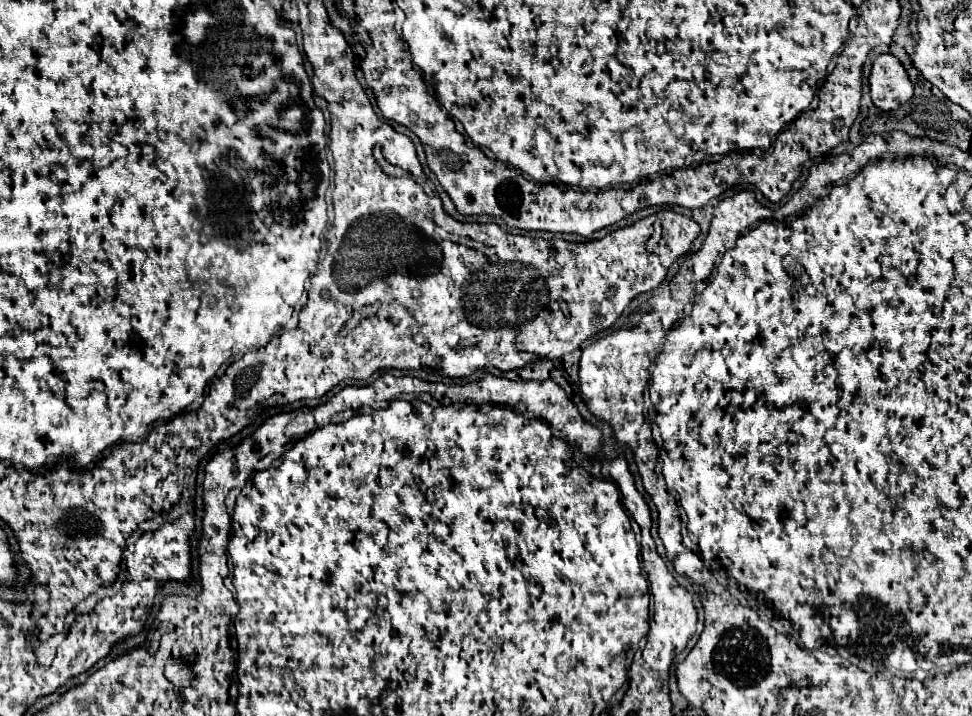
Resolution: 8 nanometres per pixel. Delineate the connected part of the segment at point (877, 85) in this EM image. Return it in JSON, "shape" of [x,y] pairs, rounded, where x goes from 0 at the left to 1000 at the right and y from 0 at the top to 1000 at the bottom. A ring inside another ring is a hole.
{"shape":[[[919,75],[902,78],[894,106],[896,137],[906,154],[921,154],[939,134],[939,117]]]}

